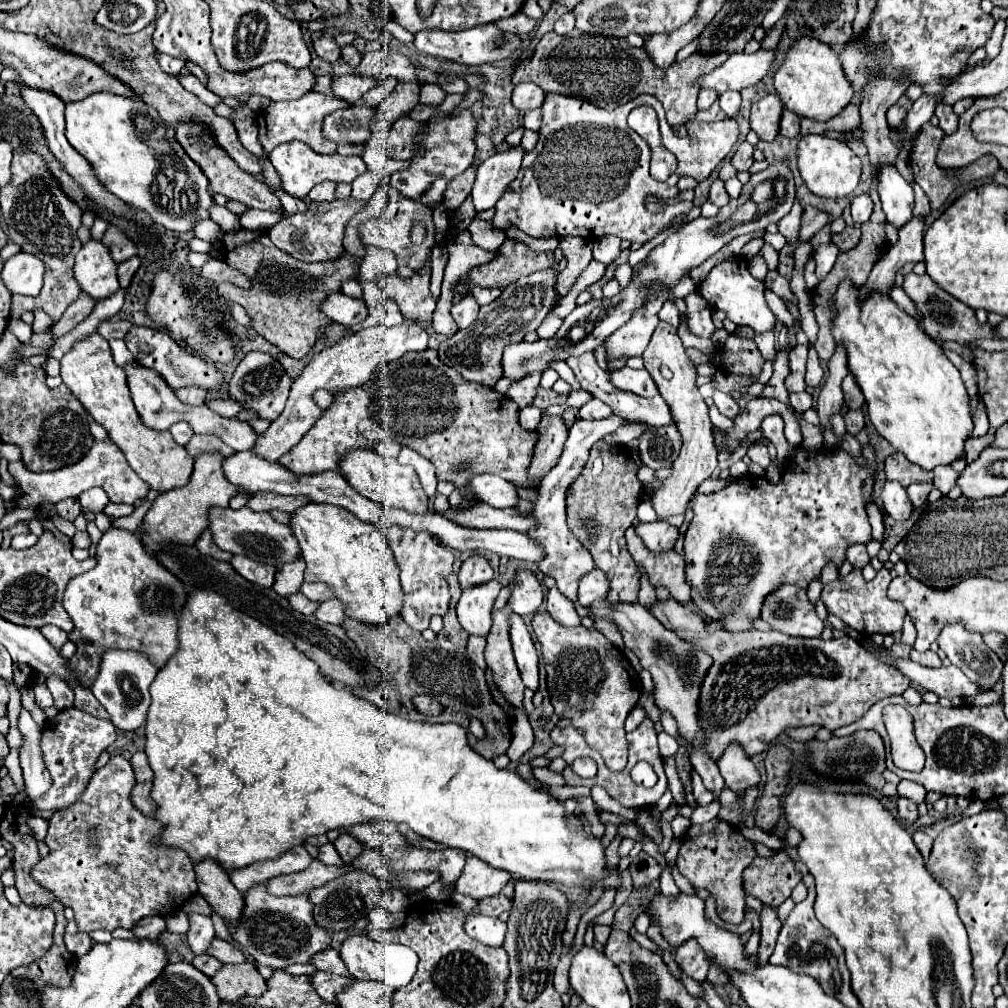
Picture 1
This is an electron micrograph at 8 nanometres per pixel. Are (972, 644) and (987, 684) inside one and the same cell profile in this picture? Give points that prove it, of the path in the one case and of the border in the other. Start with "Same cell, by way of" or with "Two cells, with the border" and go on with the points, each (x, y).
Same cell, by way of (985, 664)

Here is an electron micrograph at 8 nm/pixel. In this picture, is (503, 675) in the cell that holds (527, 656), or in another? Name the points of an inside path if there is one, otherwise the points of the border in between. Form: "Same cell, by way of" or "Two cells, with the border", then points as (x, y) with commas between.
Two cells, with the border (513, 613), (510, 616), (511, 630), (509, 631), (509, 637), (512, 639), (516, 664), (526, 688)

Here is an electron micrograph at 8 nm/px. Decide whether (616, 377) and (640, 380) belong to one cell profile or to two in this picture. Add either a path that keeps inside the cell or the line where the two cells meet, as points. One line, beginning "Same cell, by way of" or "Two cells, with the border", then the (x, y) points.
Same cell, by way of (628, 381)

